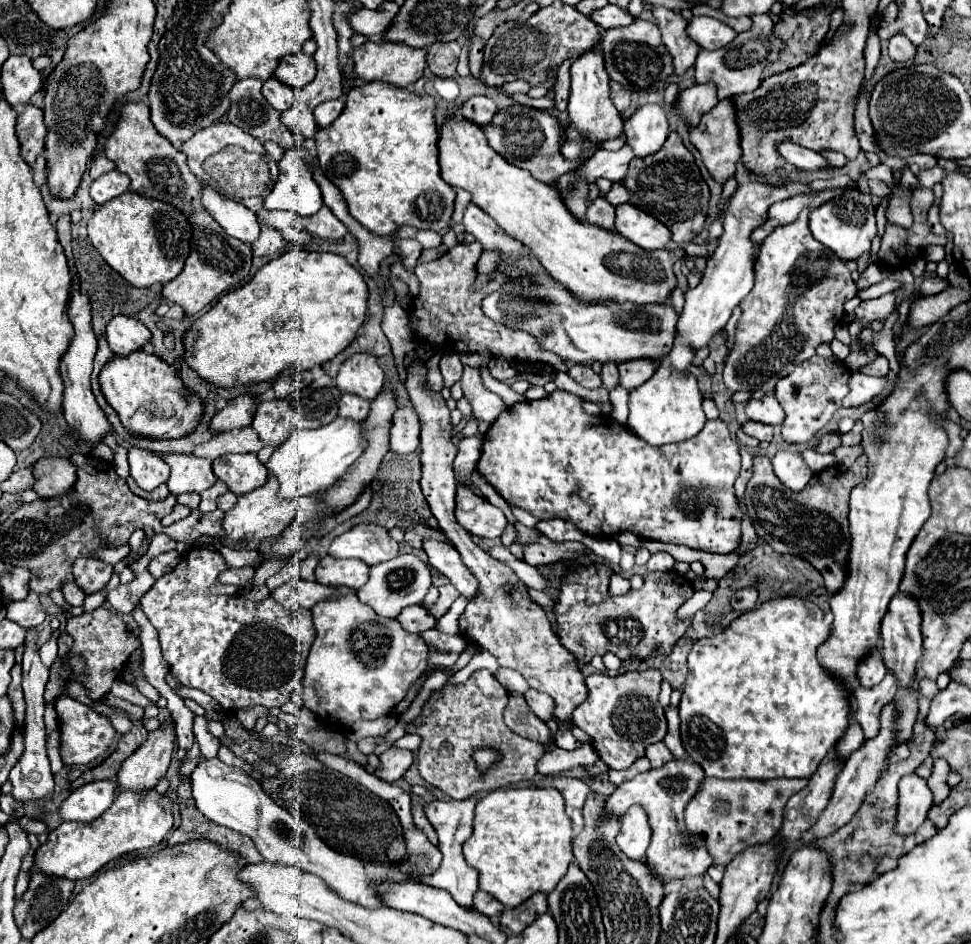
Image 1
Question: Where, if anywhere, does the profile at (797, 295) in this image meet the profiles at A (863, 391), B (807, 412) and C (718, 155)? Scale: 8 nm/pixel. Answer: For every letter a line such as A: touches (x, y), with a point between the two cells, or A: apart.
A: apart
B: touches (792, 372)
C: apart

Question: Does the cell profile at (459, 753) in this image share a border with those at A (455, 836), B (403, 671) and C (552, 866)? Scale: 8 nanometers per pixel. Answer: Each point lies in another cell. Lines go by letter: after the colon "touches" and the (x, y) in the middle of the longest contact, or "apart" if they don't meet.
A: touches (464, 798)
B: apart
C: touches (503, 787)

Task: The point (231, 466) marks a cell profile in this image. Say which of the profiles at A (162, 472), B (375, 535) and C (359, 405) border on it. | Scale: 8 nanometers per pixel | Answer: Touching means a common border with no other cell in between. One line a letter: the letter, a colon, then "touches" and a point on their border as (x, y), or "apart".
A: apart
B: apart
C: apart

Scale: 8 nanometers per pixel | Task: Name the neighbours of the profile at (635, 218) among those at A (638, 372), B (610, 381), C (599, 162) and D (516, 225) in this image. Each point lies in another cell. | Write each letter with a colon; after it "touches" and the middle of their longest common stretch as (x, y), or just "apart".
A: apart
B: apart
C: apart
D: touches (639, 245)

